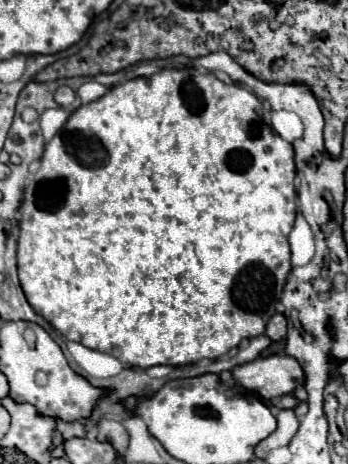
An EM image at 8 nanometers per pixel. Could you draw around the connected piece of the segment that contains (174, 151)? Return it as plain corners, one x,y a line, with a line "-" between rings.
163,69
159,73
153,73
149,77
137,77
133,81
125,81
123,85
111,87
111,91
107,91
101,99
87,103
79,109
75,109
71,113
71,119
67,119
67,123
61,127
61,131
45,145
43,157
41,157
41,165
35,173
35,179
31,181
31,185
25,189
25,199
21,203
21,221
19,221
19,243
17,243
17,265
19,265
19,281
21,287
25,291
25,297
29,301
29,305
43,315
65,339
69,341
77,341
89,349
97,349
103,353
113,355
115,359
123,361
123,363
131,363
135,367
147,369
151,365
187,365
187,363
195,363
199,359
217,359
221,355
225,355
231,347
237,347
241,343
241,339
251,339
257,335
263,335
267,321
271,319
271,315
275,313
275,305
281,299
281,291
283,285
287,281
287,275
291,271
291,263
289,263
289,243
287,243
287,235
293,229
295,223
295,201
297,201
297,193
295,193
295,161
293,161
293,145
285,139
281,139
271,125
271,111
263,107
263,103
243,85
237,83
225,83
219,81
213,73
209,71
197,71
197,69

